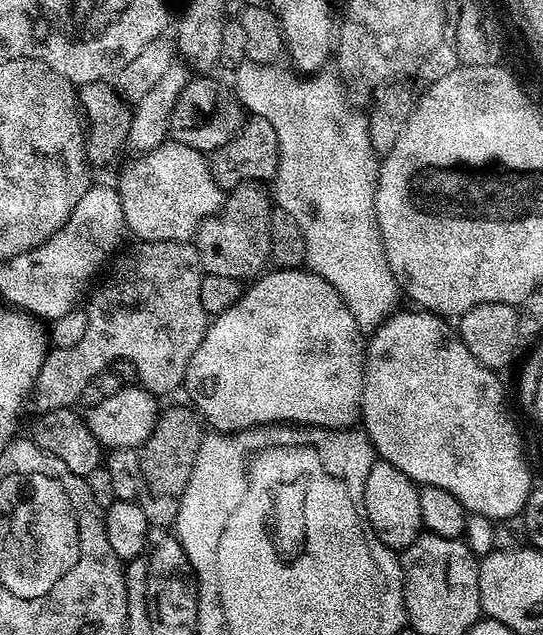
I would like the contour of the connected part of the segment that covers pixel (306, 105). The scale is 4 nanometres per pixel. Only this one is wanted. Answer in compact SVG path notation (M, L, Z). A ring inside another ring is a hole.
M242 62L236 68L235 96L249 115L271 121L271 129L275 129L275 137L279 137L282 163L271 180L271 195L276 206L286 211L303 233L308 270L333 287L343 299L343 305L351 309L351 317L355 317L355 325L359 325L362 332L372 333L394 314L399 288L385 256L377 224L375 193L379 156L371 145L366 112L356 111L344 89L325 73L306 77L281 65Z

